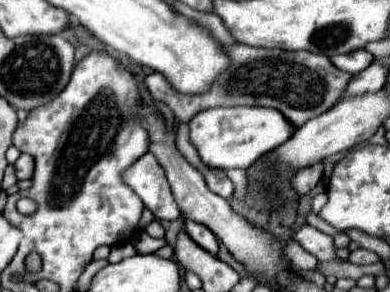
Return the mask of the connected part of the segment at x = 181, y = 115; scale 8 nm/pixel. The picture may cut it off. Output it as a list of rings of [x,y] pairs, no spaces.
[[[223,45],[223,51],[231,59],[231,65],[227,71],[223,71],[217,81],[205,91],[203,95],[183,95],[177,93],[163,75],[153,71],[145,83],[153,99],[165,103],[177,123],[189,121],[197,111],[205,111],[209,107],[221,107],[221,105],[261,105],[261,107],[273,107],[281,111],[295,127],[301,127],[305,121],[325,113],[331,109],[339,97],[345,91],[345,85],[349,83],[351,75],[345,71],[339,71],[331,65],[329,57],[315,55],[311,51],[283,51],[283,49],[265,49],[265,47],[251,47],[251,45]]]

